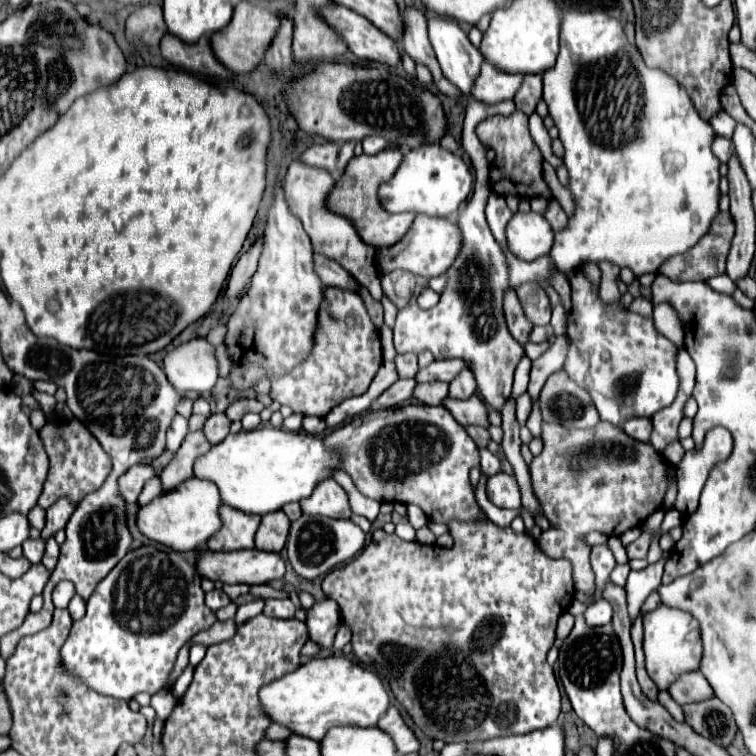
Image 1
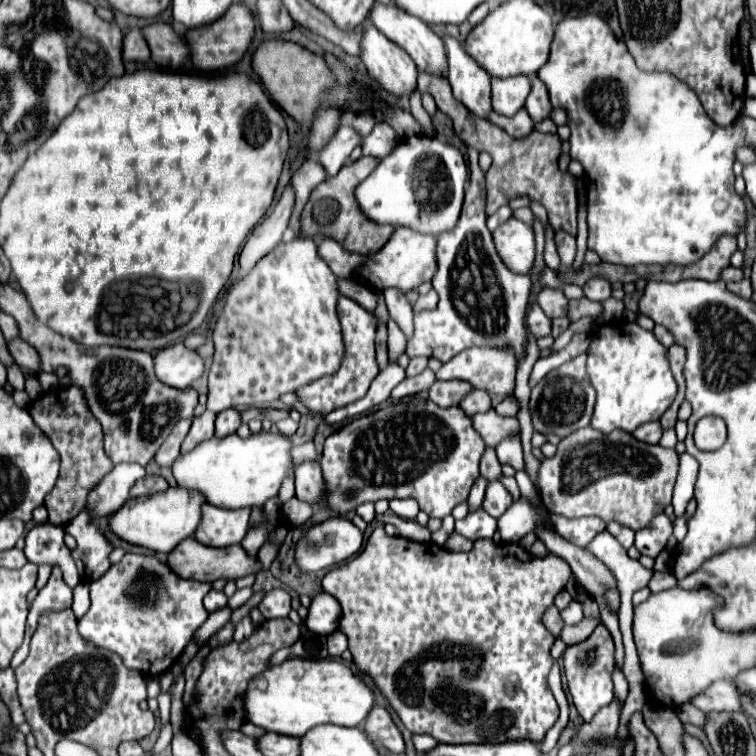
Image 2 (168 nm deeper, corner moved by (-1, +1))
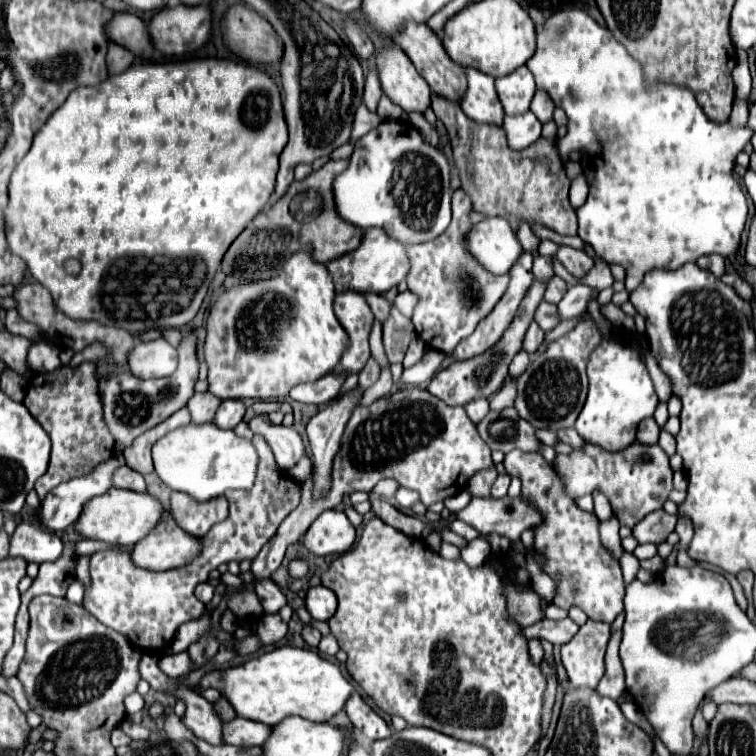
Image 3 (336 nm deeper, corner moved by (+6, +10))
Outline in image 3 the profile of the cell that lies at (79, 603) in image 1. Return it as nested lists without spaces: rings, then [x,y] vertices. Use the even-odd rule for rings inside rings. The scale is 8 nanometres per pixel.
[[[75,580],[71,586],[69,586],[69,590],[67,590],[67,600],[69,602],[73,602],[73,604],[81,604],[81,600],[83,600],[83,584],[79,582],[79,580]]]

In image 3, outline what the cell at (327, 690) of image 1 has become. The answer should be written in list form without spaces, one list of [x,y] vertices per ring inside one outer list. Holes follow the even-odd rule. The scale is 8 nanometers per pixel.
[[[281,646],[275,648],[273,652],[255,656],[239,666],[231,666],[225,670],[213,670],[209,672],[209,684],[221,692],[223,698],[227,698],[235,710],[237,716],[273,726],[277,722],[281,722],[281,718],[285,716],[301,716],[305,720],[311,722],[327,722],[331,720],[339,710],[343,710],[347,698],[353,692],[351,682],[341,674],[339,666],[321,658],[315,650],[309,648],[293,648],[293,646]]]

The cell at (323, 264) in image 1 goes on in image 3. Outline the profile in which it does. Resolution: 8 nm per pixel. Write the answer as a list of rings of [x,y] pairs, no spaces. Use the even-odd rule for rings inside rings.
[[[365,294],[365,298],[367,298],[367,302],[369,302],[369,306],[371,306],[373,314],[375,314],[375,320],[379,320],[383,324],[385,318],[389,316],[391,304],[383,296],[379,296],[379,294]]]

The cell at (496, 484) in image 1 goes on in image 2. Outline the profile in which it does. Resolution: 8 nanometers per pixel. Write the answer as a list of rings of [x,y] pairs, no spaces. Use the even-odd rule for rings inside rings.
[[[492,481],[488,483],[488,489],[486,489],[486,497],[484,497],[484,511],[488,511],[494,519],[500,519],[506,509],[512,505],[512,495],[508,493],[508,489],[500,483],[500,481]]]

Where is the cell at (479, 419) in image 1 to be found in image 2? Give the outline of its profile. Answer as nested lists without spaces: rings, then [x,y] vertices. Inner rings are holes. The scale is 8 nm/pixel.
[[[488,409],[486,413],[476,413],[470,419],[488,447],[496,447],[504,437],[520,431],[516,417],[500,417],[494,409]]]

